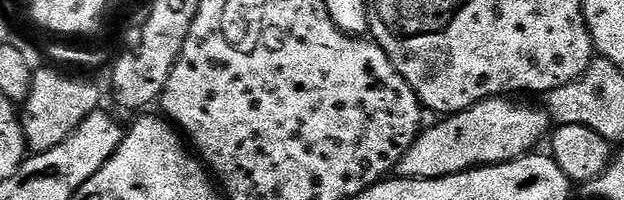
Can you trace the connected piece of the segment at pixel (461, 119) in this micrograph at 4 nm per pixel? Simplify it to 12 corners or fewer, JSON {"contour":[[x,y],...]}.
{"contour":[[484,99],[425,128],[399,179],[437,179],[529,154],[543,108]]}

